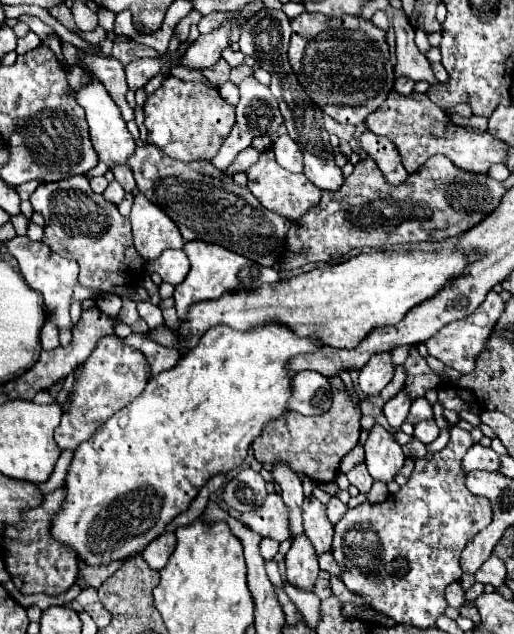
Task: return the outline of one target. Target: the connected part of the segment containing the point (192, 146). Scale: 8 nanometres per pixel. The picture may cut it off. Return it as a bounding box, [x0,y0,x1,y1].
[144,76,234,162]

